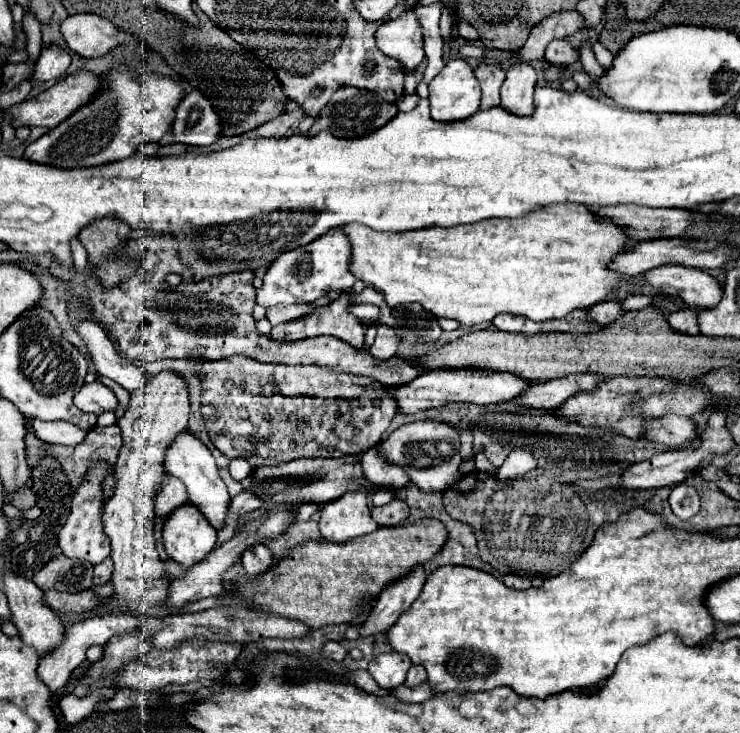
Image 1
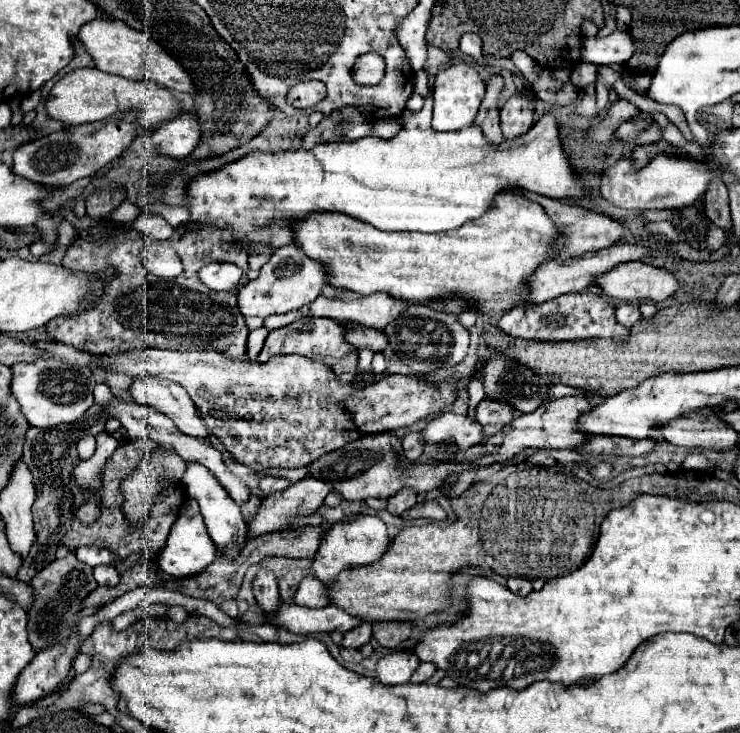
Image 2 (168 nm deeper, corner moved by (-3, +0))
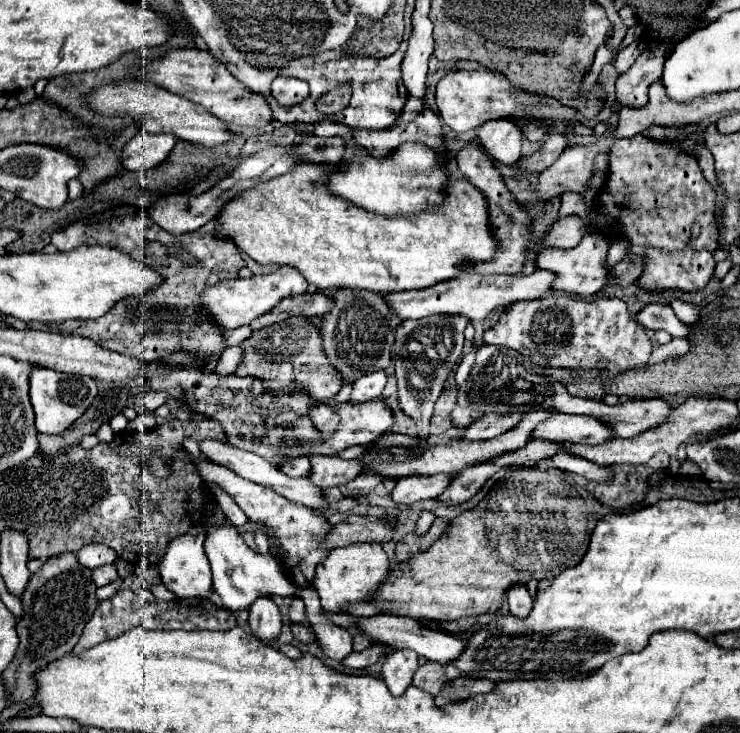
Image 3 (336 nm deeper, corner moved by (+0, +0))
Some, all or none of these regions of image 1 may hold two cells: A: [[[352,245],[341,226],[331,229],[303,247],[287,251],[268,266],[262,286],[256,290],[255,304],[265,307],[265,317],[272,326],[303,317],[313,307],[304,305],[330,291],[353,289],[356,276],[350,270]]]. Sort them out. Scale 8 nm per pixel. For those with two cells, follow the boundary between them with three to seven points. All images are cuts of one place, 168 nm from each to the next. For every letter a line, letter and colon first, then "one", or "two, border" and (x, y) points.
A: two, border (303, 304), (272, 305), (266, 308)

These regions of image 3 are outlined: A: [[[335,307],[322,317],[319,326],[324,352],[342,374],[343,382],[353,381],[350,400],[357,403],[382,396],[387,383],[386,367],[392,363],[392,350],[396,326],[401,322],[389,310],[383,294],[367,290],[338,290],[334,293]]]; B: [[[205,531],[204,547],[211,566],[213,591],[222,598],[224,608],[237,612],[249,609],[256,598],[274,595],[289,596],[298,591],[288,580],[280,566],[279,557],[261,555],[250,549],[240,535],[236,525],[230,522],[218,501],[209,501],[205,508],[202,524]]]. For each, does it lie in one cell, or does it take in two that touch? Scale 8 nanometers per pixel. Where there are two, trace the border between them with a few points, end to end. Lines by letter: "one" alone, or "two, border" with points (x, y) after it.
A: two, border (384, 370), (378, 369), (367, 372), (354, 382)
B: one

